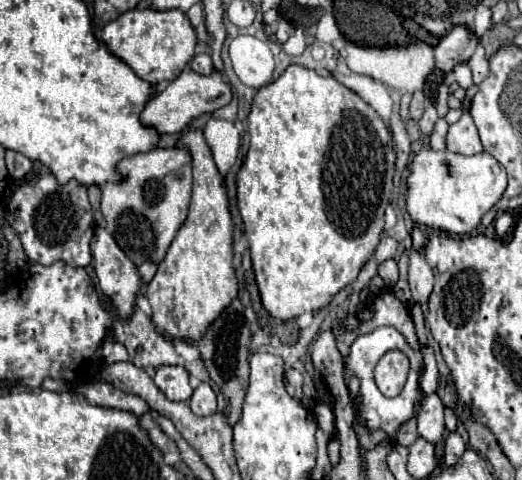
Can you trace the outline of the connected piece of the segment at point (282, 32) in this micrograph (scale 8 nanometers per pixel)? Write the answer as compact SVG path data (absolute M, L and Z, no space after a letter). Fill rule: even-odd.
M279 19L279 25L277 25L277 31L275 31L275 37L277 41L283 45L291 35L295 33L295 29L285 21L285 19Z

